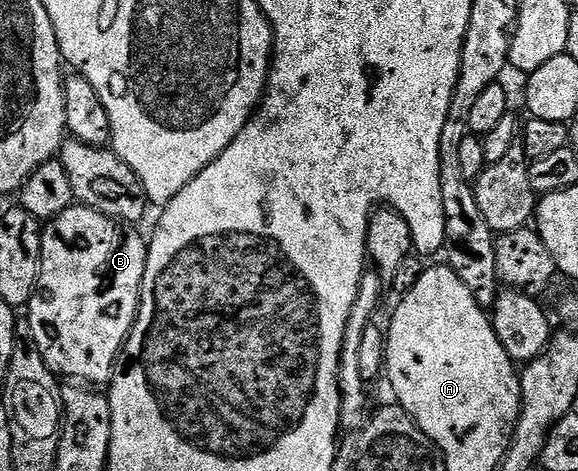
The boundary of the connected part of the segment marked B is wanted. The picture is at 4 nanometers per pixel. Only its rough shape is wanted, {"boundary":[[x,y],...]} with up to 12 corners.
{"boundary":[[92,208],[42,225],[25,312],[56,377],[106,385],[148,241]]}

